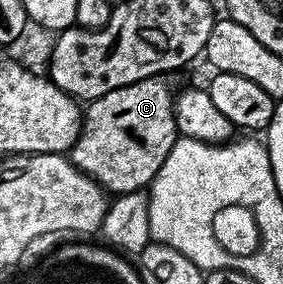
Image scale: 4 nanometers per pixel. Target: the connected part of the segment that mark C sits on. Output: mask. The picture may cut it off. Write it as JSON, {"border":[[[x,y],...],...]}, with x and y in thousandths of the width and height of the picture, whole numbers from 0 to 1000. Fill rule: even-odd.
{"border":[[[530,268],[519,282],[424,303],[314,356],[297,394],[290,465],[247,525],[240,556],[378,680],[442,683],[527,665],[544,616],[565,585],[580,585],[580,556],[594,556],[629,489],[629,447],[615,426],[618,327],[601,324],[580,285]]]}

